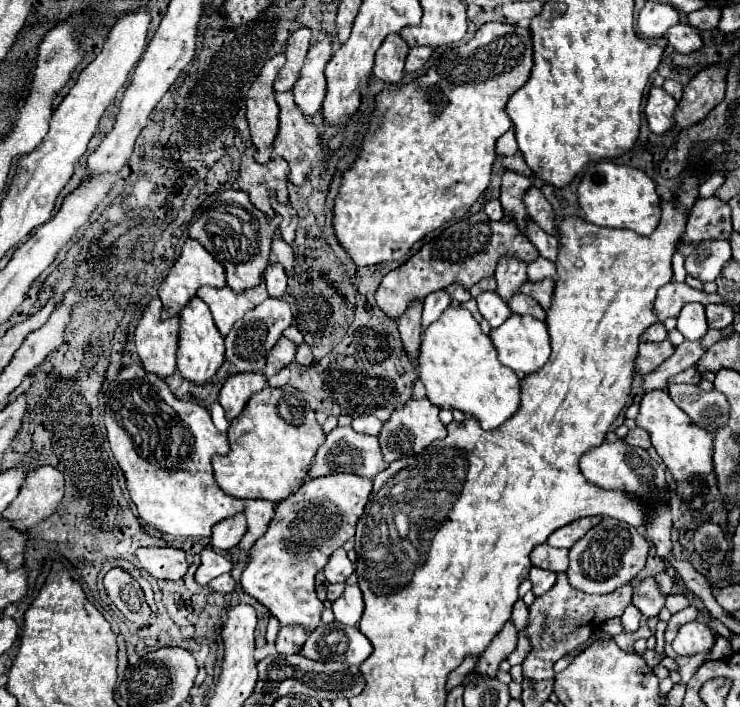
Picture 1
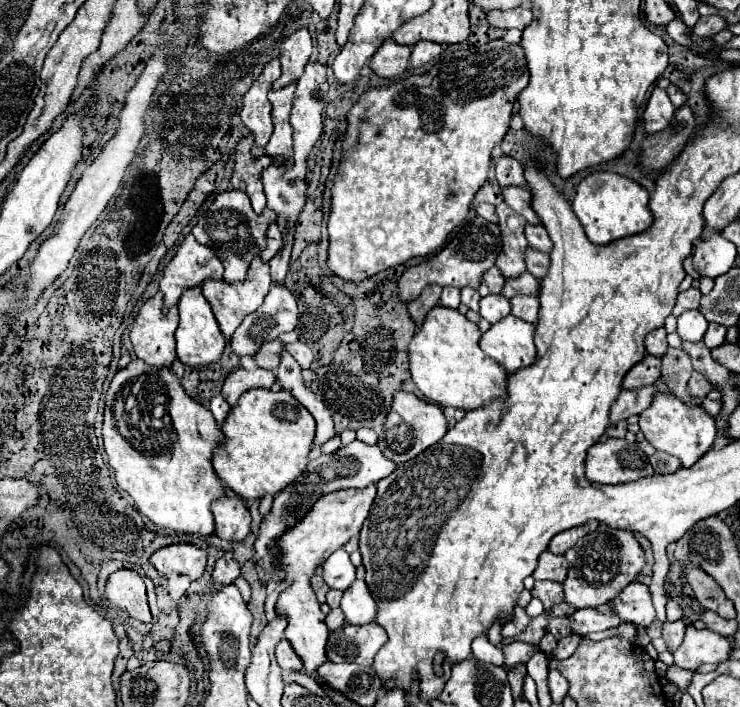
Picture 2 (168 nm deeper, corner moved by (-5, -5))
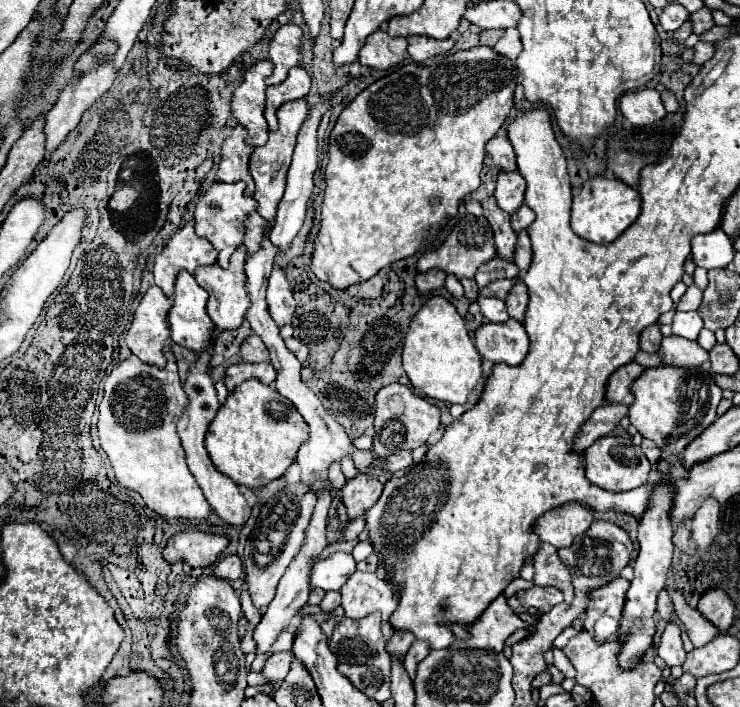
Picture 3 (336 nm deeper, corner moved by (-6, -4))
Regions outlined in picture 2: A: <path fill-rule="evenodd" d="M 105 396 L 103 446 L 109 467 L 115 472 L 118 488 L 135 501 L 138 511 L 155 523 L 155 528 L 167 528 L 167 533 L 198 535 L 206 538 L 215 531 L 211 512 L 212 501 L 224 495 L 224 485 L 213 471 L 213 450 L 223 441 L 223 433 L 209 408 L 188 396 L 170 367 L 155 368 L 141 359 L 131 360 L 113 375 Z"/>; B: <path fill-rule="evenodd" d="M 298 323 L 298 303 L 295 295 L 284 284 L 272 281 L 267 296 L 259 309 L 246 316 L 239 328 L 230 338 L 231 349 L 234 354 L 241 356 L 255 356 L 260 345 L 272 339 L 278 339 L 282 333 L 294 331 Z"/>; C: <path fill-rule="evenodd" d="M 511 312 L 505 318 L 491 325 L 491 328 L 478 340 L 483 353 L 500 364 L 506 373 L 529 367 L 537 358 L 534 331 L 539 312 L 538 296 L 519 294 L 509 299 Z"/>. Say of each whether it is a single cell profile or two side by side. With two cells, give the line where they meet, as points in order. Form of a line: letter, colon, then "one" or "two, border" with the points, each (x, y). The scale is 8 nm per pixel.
A: one
B: one
C: two, border (510, 312), (516, 317), (535, 324)

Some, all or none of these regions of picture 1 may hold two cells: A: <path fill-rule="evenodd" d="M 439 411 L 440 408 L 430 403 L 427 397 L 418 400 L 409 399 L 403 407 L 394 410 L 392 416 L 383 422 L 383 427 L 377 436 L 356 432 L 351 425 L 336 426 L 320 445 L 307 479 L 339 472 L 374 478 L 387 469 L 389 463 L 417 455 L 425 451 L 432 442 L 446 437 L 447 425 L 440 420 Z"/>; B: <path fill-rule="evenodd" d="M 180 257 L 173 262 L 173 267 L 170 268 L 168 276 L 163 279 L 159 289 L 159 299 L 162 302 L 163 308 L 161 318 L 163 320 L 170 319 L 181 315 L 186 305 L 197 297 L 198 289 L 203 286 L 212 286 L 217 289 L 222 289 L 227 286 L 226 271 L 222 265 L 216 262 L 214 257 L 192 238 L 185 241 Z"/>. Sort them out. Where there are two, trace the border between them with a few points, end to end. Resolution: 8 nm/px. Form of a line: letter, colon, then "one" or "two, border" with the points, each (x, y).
A: two, border (377, 436), (382, 457), (388, 463)
B: one

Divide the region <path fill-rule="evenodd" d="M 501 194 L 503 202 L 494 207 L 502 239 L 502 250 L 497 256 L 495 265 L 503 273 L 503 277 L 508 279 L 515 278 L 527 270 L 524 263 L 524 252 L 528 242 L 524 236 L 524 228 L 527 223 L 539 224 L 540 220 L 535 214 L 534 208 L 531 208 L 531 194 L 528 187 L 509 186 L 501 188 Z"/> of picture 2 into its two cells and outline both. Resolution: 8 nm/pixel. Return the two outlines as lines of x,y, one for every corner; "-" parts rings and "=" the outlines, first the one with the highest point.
509,186
501,188
503,202
511,208
516,215
523,216
528,224
539,224
539,217
535,214
534,208
531,208
531,194
528,187
=
504,202
497,204
494,210
502,239
502,250
497,256
495,265
505,279
515,278
527,270
524,252
528,242
524,236
524,228
528,222
523,219
523,216
512,212

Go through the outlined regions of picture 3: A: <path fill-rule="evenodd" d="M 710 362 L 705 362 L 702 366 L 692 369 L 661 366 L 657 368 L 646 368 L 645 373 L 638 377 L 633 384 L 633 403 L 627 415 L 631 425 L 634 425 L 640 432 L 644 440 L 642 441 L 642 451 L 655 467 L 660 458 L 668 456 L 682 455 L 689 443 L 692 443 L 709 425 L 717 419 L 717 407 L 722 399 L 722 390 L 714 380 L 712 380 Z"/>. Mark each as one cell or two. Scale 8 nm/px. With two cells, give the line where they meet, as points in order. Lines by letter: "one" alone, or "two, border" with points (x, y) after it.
A: two, border (644, 438), (649, 438), (664, 456)

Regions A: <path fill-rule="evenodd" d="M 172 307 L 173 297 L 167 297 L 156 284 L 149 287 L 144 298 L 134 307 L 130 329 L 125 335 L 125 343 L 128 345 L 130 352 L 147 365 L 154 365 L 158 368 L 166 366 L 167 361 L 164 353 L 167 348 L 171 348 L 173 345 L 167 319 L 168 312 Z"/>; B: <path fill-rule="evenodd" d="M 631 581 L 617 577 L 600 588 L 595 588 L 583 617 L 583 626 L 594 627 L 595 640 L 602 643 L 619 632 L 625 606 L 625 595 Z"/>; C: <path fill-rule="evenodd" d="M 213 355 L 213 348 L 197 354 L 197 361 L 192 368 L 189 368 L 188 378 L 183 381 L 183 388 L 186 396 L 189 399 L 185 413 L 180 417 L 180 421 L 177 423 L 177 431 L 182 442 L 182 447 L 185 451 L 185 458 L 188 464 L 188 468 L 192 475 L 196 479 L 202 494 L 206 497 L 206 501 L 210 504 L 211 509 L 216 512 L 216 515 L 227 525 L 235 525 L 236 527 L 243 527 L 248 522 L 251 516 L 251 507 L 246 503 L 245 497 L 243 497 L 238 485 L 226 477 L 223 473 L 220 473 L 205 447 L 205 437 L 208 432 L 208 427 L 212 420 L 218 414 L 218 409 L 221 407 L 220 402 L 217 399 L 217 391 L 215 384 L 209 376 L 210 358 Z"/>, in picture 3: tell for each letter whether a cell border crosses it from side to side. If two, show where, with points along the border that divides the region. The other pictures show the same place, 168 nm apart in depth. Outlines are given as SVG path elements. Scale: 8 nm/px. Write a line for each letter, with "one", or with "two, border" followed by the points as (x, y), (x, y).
A: one
B: two, border (619, 620), (608, 615), (602, 615), (595, 621), (594, 626)
C: one

